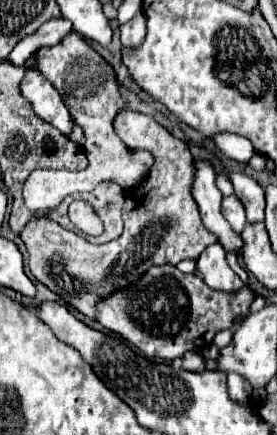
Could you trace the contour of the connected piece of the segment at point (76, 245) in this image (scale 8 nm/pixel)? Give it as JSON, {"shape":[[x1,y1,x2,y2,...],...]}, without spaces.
{"shape":[[133,110,119,112,113,126,129,148,155,154,151,174,139,188,131,190,139,194,125,200,123,234,117,240,97,246,47,218,31,220,21,232,21,240,29,250,31,274,91,320,97,318,97,304,101,300,137,282,151,266,177,266,187,258,197,260,207,246,217,242,217,238,203,226,197,204,191,196,193,156,187,144,171,136,153,116]]}

